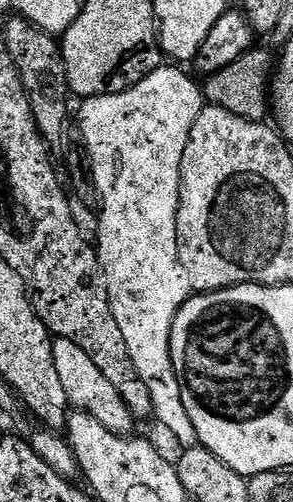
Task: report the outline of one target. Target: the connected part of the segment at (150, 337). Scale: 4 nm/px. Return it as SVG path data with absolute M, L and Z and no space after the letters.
M164 64L145 76L141 84L133 84L125 92L84 98L80 105L83 107L77 110L77 122L79 118L78 133L91 160L101 203L97 253L105 272L113 320L117 320L117 328L121 328L121 340L125 340L125 348L129 348L129 360L133 360L141 384L149 388L154 421L159 421L180 442L180 447L190 448L199 445L199 437L185 404L181 404L181 384L171 355L171 333L177 312L193 293L177 248L177 212L181 156L185 156L189 132L193 132L193 124L203 111L205 94L200 83L198 86L183 70L186 69L175 64Z

